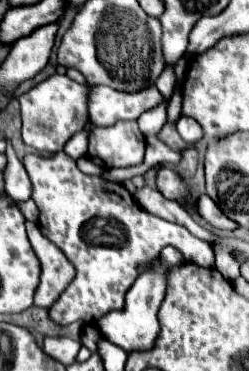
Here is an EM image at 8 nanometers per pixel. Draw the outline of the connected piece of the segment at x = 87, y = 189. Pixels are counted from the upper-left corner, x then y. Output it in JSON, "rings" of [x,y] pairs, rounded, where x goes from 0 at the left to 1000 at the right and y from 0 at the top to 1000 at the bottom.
{"rings":[[[261,410],[205,426],[108,415],[92,447],[133,491],[133,544],[157,561],[165,625],[213,647],[309,722],[301,755],[197,836],[229,873],[309,863],[365,873],[446,836],[486,836],[510,782],[566,739],[566,717],[639,690],[663,663],[711,663],[751,706],[831,722],[863,717],[839,652],[767,636],[719,604],[566,566],[494,496],[333,469]]]}

